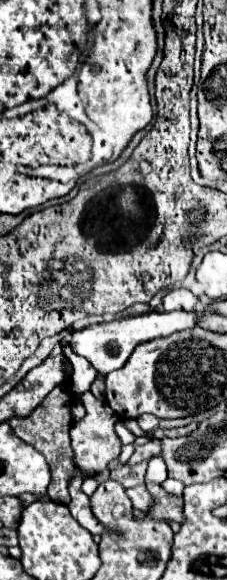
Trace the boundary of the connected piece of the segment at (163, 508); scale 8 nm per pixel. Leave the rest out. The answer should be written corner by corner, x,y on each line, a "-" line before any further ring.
148,484
148,492
152,494
152,508
150,508
150,518
152,520
176,520
180,522
180,506
182,498
176,498
160,488
160,484

